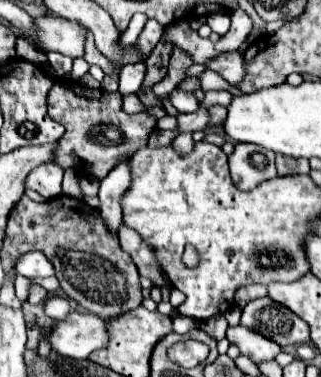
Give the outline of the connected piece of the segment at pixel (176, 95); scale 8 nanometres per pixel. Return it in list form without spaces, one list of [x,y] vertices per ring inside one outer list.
[[[175,87],[175,89],[169,93],[169,101],[171,101],[171,105],[173,105],[179,113],[191,113],[191,111],[197,111],[197,107],[199,107],[195,95],[189,93],[189,91],[183,91],[183,89],[179,89],[179,87]]]

